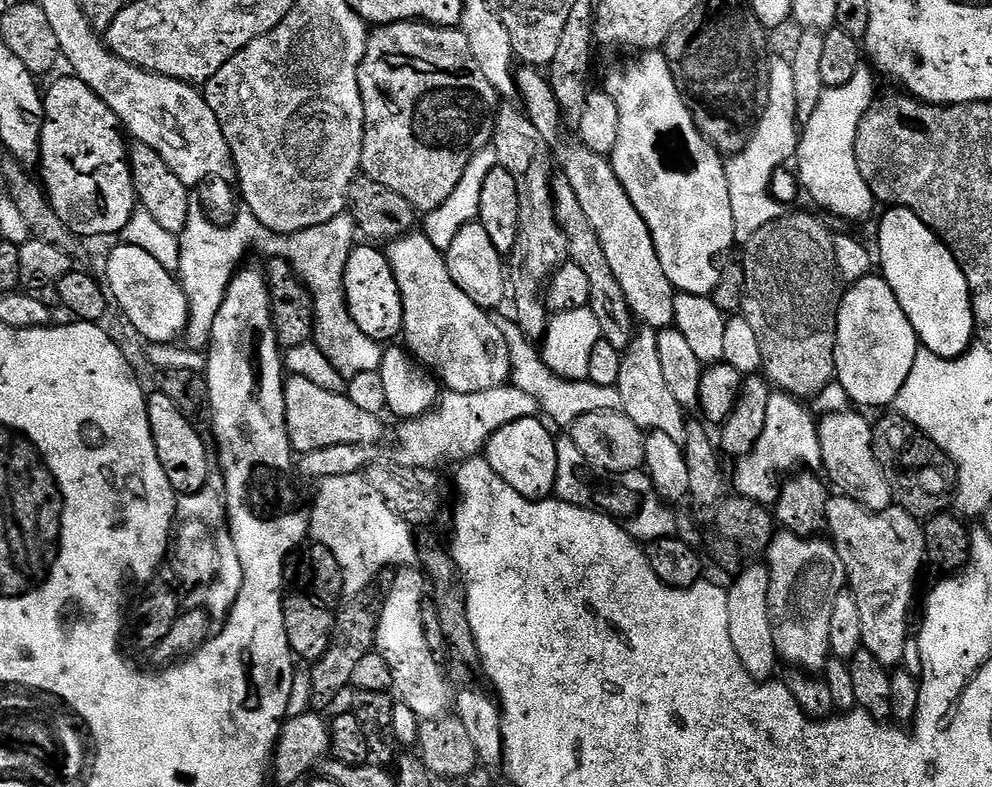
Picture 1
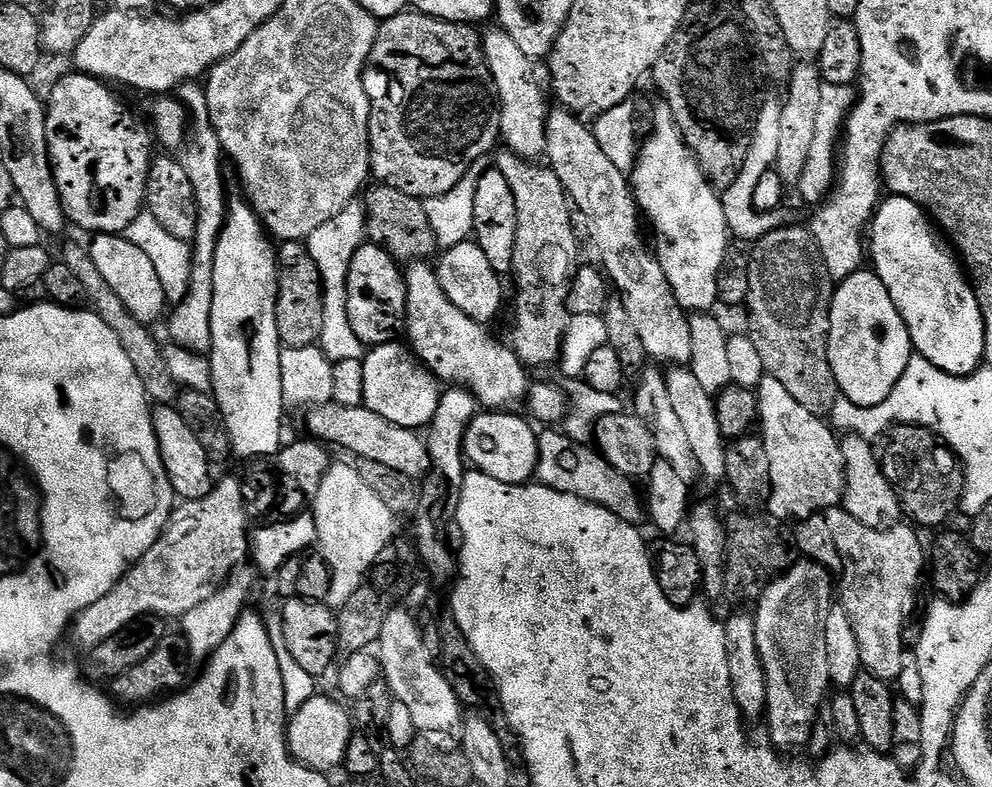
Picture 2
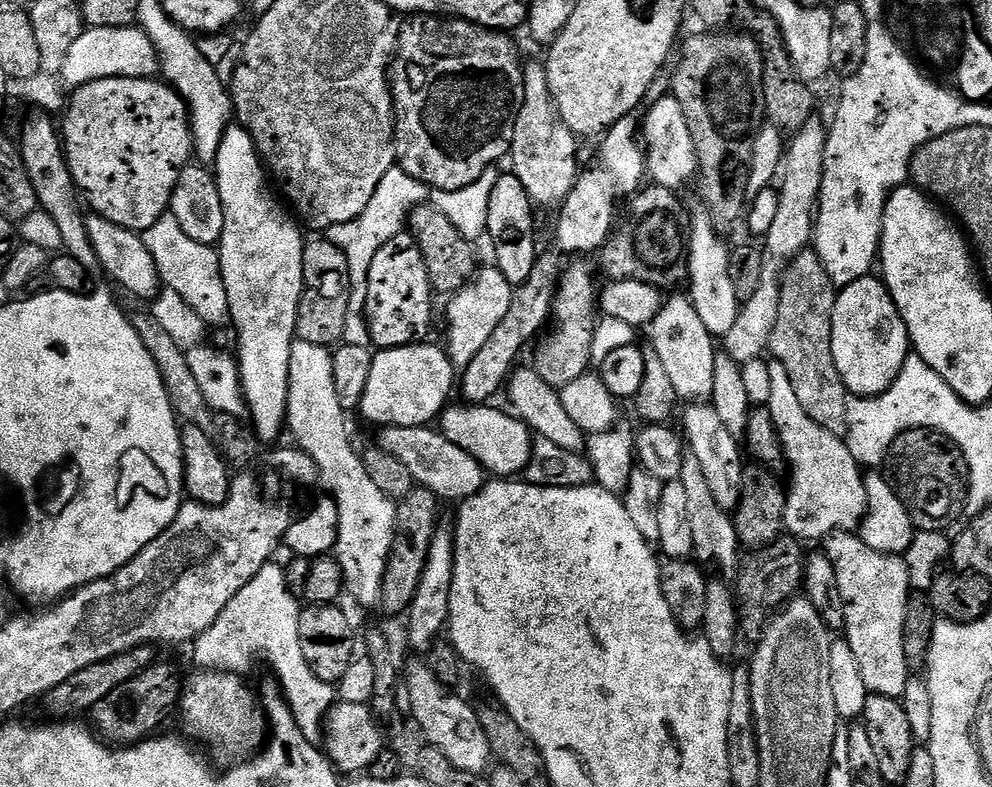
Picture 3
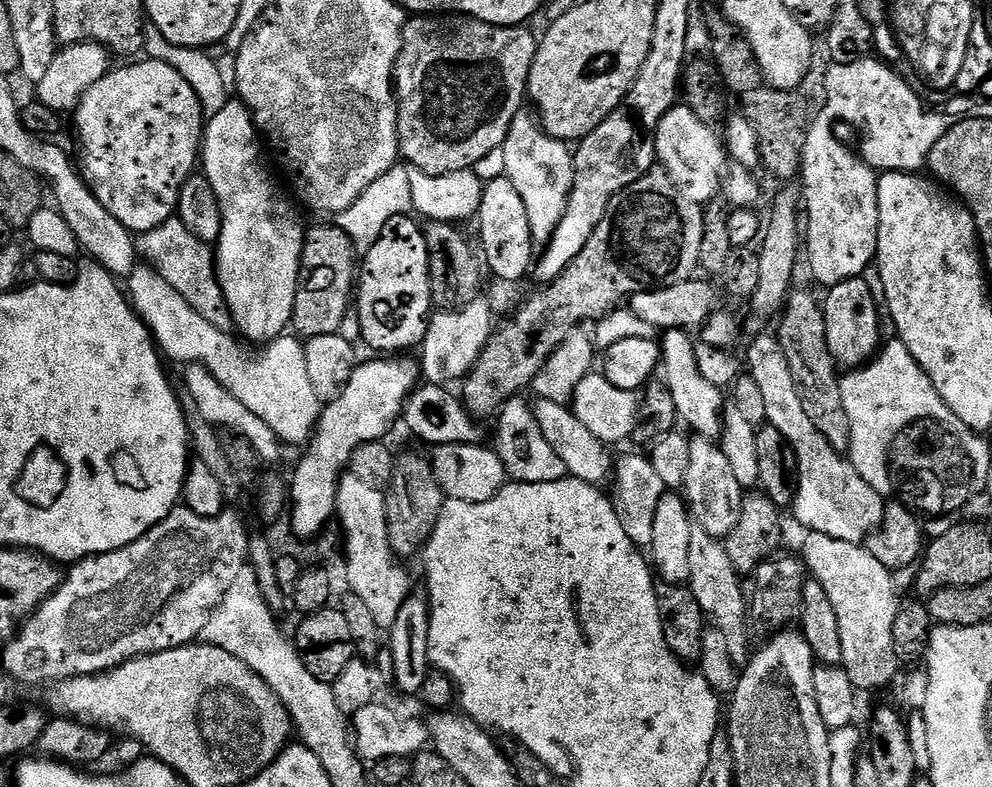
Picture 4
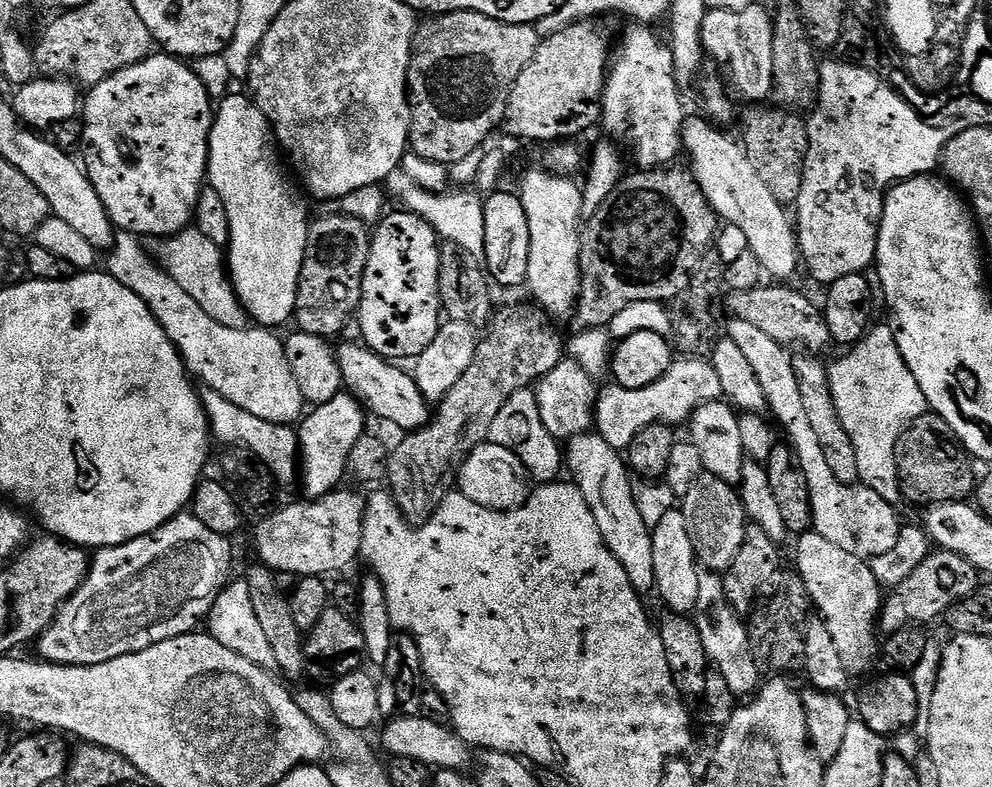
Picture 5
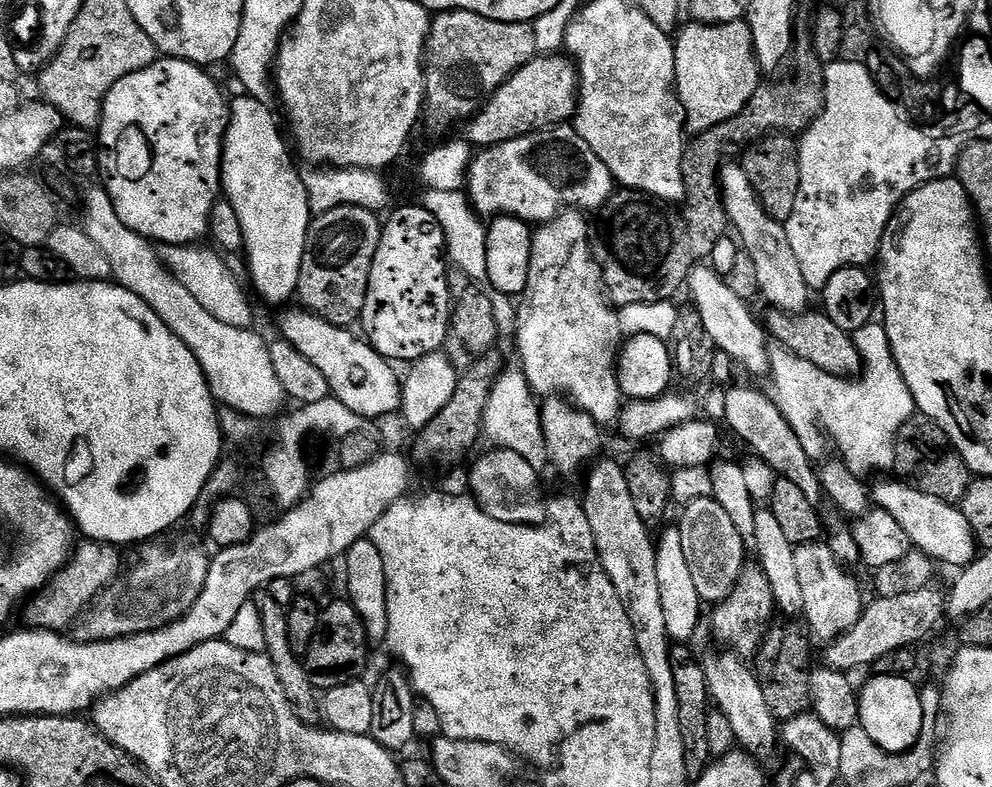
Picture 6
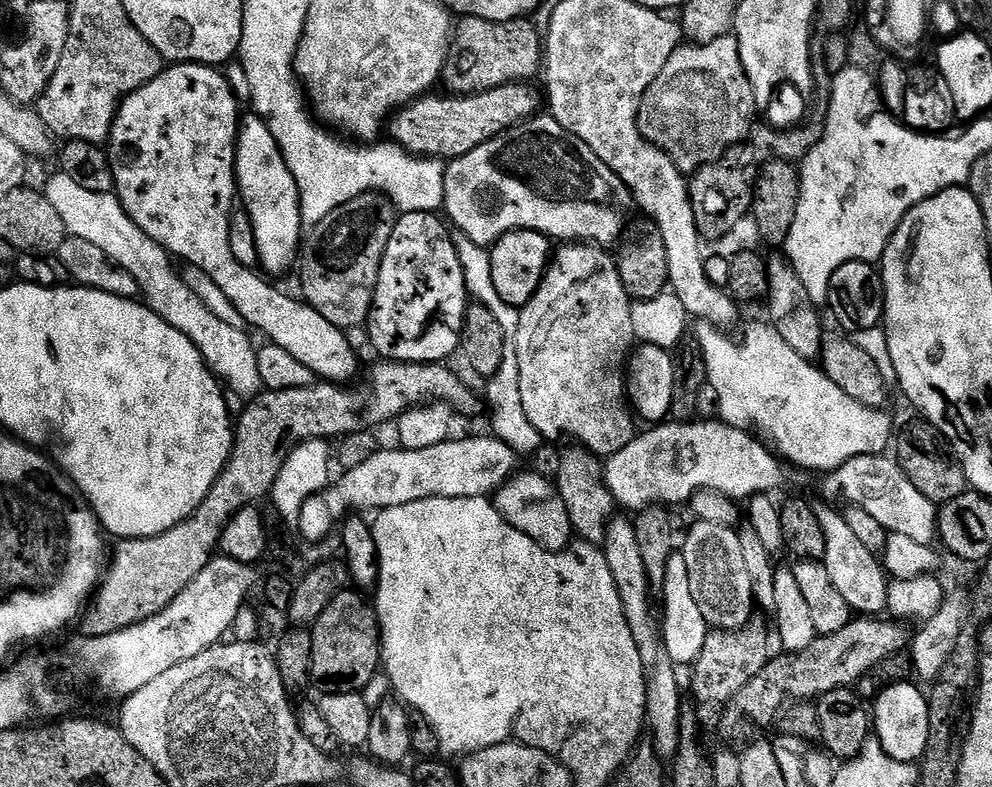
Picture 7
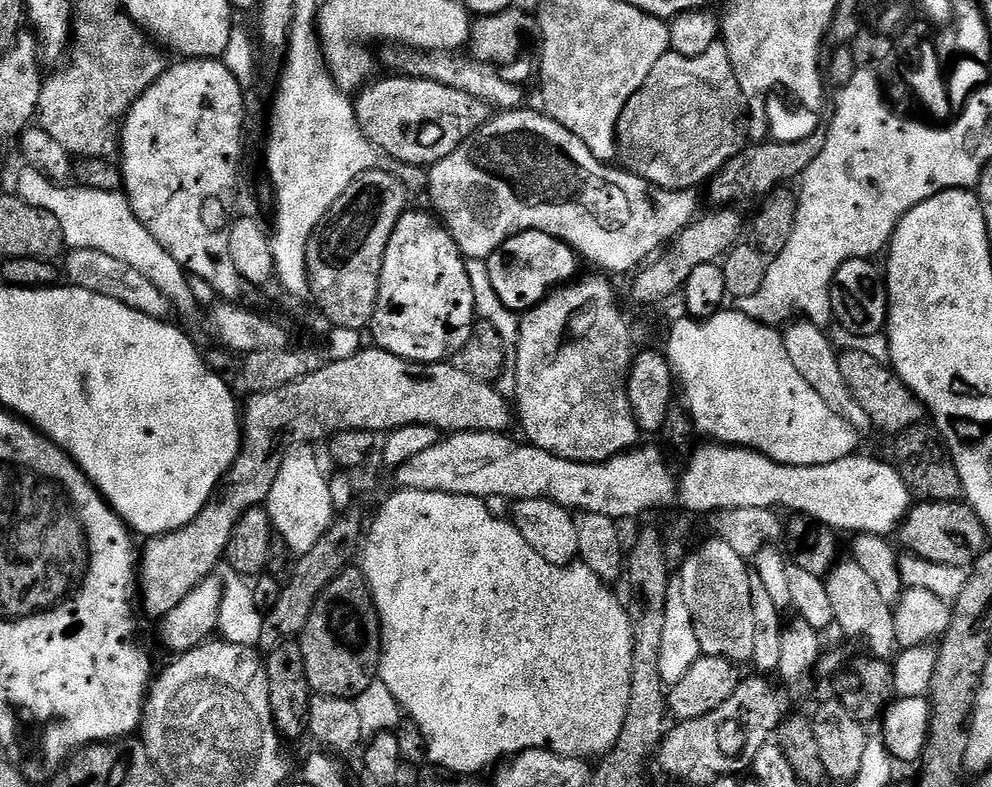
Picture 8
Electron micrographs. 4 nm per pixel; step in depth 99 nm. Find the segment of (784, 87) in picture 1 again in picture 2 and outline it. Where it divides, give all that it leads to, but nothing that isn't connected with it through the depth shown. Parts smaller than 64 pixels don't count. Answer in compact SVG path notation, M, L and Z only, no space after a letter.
M765 99L761 103L759 118L756 120L756 128L753 132L752 144L747 156L744 159L742 170L739 171L738 178L734 180L733 186L721 193L723 202L723 213L726 214L729 233L736 239L746 241L746 244L755 243L765 234L774 229L783 227L795 227L803 223L802 216L798 212L786 212L784 208L760 212L753 203L754 191L757 182L776 163L779 147L779 123L781 122L782 102Z

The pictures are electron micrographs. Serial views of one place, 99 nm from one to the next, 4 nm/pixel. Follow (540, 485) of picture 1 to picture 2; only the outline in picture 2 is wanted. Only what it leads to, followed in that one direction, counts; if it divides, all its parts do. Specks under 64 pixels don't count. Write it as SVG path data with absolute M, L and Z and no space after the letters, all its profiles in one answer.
M484 410L477 414L472 421L469 422L469 428L465 432L464 438L464 454L467 460L467 463L471 465L475 471L485 472L490 478L498 478L498 482L503 484L527 484L529 481L535 477L536 474L536 464L540 461L540 445L538 443L538 432L537 429L532 429L533 425L529 423L527 419L523 420L520 416L511 416L511 411L508 410Z

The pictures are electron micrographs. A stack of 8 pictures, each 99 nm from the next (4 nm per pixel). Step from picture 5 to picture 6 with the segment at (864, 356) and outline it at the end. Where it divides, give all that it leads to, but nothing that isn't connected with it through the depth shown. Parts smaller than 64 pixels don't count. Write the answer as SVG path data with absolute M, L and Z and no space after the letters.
M873 322L866 329L866 363L859 379L826 374L818 366L810 366L790 350L776 346L769 354L771 364L770 395L782 410L786 422L798 434L802 450L816 462L825 455L824 428L836 443L839 459L855 476L868 478L871 472L884 474L892 468L896 435L903 424L917 411L914 398L892 357L890 338L883 323Z

